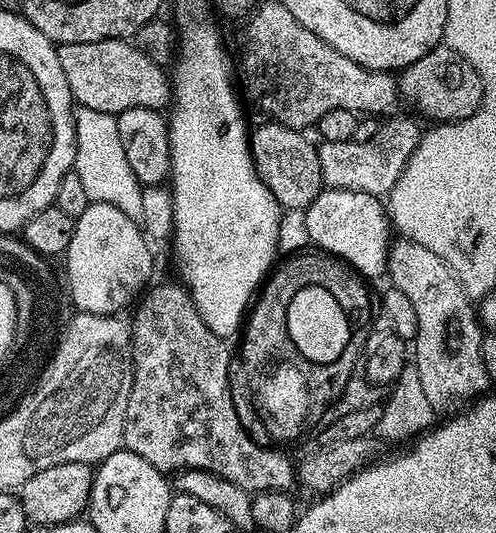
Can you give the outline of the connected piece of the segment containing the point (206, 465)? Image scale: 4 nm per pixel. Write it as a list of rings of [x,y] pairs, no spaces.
[[[180,284],[155,285],[140,298],[137,314],[131,317],[133,386],[127,403],[124,448],[147,459],[147,463],[159,470],[211,471],[251,494],[292,490],[294,462],[288,456],[285,458],[280,448],[253,442],[236,414],[229,386],[231,371],[226,338],[203,323],[188,289]]]

